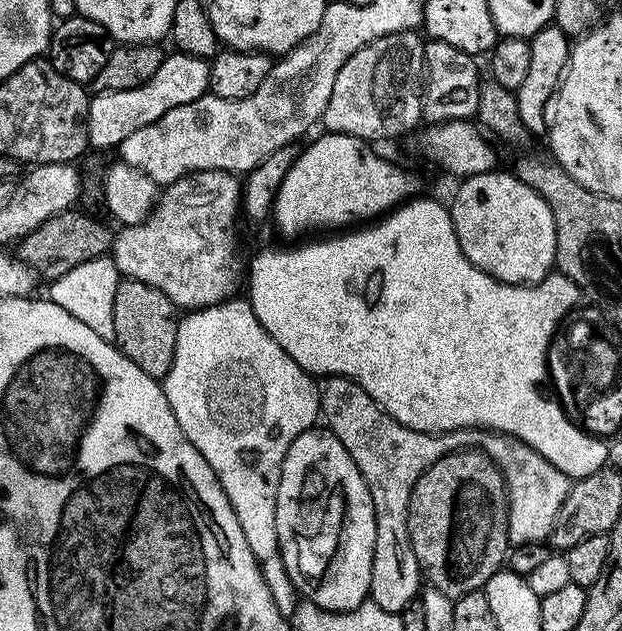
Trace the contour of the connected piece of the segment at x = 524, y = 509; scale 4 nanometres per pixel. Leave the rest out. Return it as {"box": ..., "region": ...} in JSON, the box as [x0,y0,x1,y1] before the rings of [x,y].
{"box":[320,376,571,614],"region":[[[331,376],[324,381],[320,389],[321,411],[324,427],[343,442],[343,450],[351,454],[367,490],[371,494],[371,502],[375,510],[375,550],[373,551],[373,561],[371,562],[371,586],[369,587],[368,599],[372,603],[383,606],[383,610],[400,614],[408,604],[414,603],[418,599],[423,587],[423,577],[421,567],[415,558],[415,550],[411,546],[409,537],[409,503],[411,494],[415,490],[415,482],[426,472],[431,465],[439,462],[452,452],[468,452],[476,450],[491,458],[495,466],[501,471],[501,477],[505,480],[505,486],[509,489],[509,542],[510,545],[519,544],[539,544],[548,541],[553,534],[555,518],[563,506],[563,502],[569,493],[571,477],[563,474],[563,470],[555,470],[543,454],[539,454],[531,446],[527,446],[522,440],[517,440],[513,436],[508,436],[502,432],[490,432],[483,428],[460,428],[457,432],[420,432],[411,430],[407,426],[400,424],[391,414],[387,414],[353,380],[346,376]]]}

